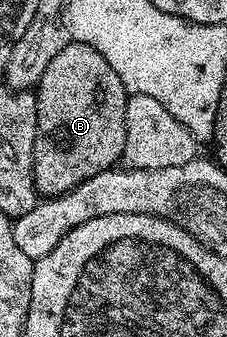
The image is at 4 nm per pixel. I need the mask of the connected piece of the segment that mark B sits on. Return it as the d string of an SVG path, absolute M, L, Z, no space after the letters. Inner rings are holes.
M69 40L41 76L34 91L37 100L37 132L33 148L33 180L35 189L43 198L55 198L72 190L77 184L97 176L97 172L112 169L122 159L125 148L125 108L128 92L121 84L121 76L109 68L109 64L97 48Z

